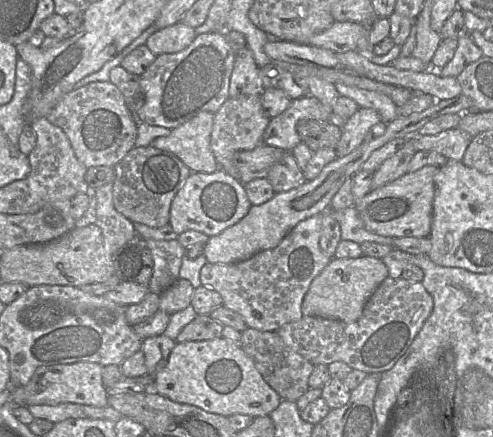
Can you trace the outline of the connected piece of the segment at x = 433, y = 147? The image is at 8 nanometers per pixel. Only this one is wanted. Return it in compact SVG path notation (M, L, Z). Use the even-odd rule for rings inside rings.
M459 128L449 129L437 135L413 136L417 151L435 151L448 160L461 161L473 136Z

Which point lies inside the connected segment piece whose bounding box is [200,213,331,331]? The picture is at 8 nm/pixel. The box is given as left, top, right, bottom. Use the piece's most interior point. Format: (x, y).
(267, 290)

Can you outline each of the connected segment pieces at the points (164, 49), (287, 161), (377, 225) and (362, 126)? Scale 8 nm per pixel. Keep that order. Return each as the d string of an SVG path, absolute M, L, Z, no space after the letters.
M178 22L155 31L147 39L146 45L156 56L177 53L188 47L196 36L194 28Z
M286 152L280 161L271 166L267 179L276 193L287 192L306 182L291 152Z
M424 166L415 172L407 172L398 179L371 190L355 202L365 228L385 237L429 237L431 233L433 200L435 196L434 177L438 167Z
M359 108L344 123L340 123L341 138L336 147L337 158L346 156L357 149L371 127L381 121L381 116L376 110Z

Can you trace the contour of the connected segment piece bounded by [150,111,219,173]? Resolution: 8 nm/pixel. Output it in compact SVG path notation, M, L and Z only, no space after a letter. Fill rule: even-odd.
M203 111L171 130L168 136L158 137L152 147L175 154L192 172L213 173L219 169L210 148L214 113Z

